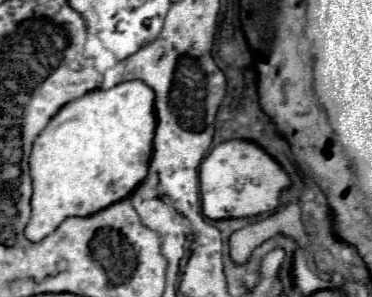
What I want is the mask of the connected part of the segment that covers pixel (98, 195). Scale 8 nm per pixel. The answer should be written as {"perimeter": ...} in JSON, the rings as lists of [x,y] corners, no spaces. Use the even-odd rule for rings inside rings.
{"perimeter":[[[142,81],[96,89],[64,105],[32,147],[32,217],[24,229],[28,241],[40,243],[64,219],[88,217],[128,197],[148,173],[154,129],[154,91]]]}

